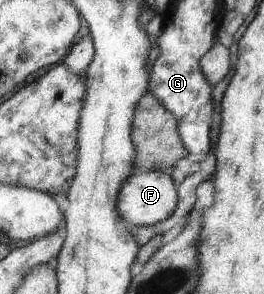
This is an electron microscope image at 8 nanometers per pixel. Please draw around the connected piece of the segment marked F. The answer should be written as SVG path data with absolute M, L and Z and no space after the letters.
M163 170L137 171L133 177L125 183L121 193L121 214L131 226L153 226L170 219L177 210L180 201L180 191L177 180L164 173Z

